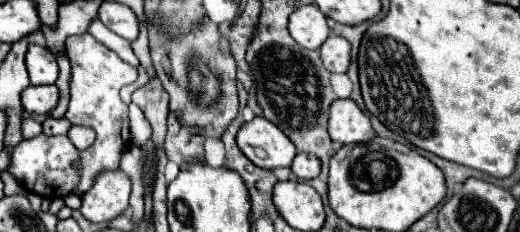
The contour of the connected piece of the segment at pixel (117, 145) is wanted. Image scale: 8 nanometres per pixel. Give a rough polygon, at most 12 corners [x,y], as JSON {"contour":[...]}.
{"contour":[[91,33],[67,37],[65,117],[97,133],[75,193],[119,167],[131,139],[119,91],[137,69]]}

